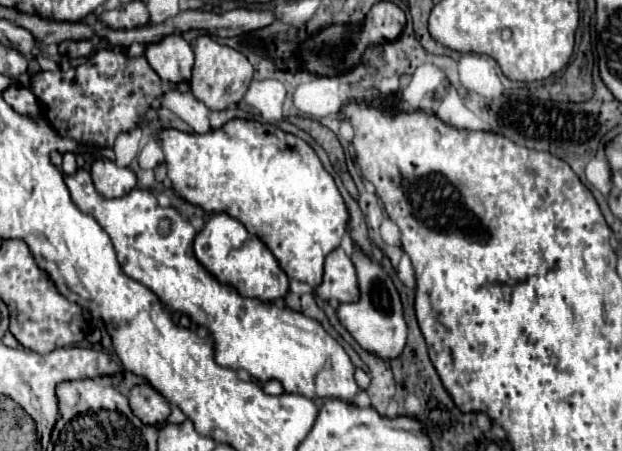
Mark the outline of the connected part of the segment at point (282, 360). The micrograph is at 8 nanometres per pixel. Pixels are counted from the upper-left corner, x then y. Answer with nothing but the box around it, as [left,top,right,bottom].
[65,169,359,401]

